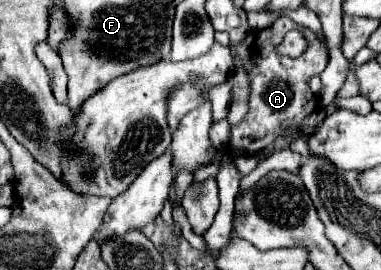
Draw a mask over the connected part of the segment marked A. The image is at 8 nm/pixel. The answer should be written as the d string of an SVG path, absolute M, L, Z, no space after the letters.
M281 16L273 22L273 26L265 28L265 30L251 30L249 36L245 36L245 42L241 42L235 48L237 56L241 58L245 70L251 76L251 98L249 98L247 116L243 118L243 122L237 128L231 130L233 138L231 138L229 150L233 156L245 156L245 154L251 156L251 154L261 152L281 134L283 124L291 122L291 130L299 130L301 122L319 110L319 100L311 92L309 80L313 76L319 76L325 70L325 66L329 62L327 44L323 40L319 40L319 36L315 32L301 26L299 30L309 40L309 48L305 50L305 54L301 54L299 58L275 54L275 46L283 42L287 30L291 30L291 28L297 28L297 24L289 16Z

